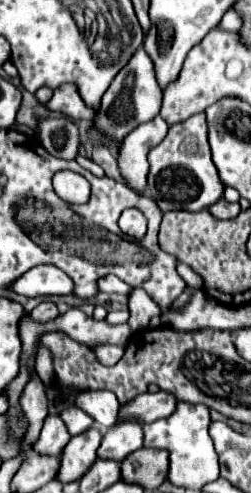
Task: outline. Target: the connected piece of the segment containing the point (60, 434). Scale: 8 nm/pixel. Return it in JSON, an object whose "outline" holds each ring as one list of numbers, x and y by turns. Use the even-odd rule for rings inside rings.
{"outline":[[51,415,45,419,41,435,33,449,37,453,45,453,45,455,59,455,65,449,65,445,69,443,69,439,71,439,71,435,69,435,65,423,61,421,61,417]]}

